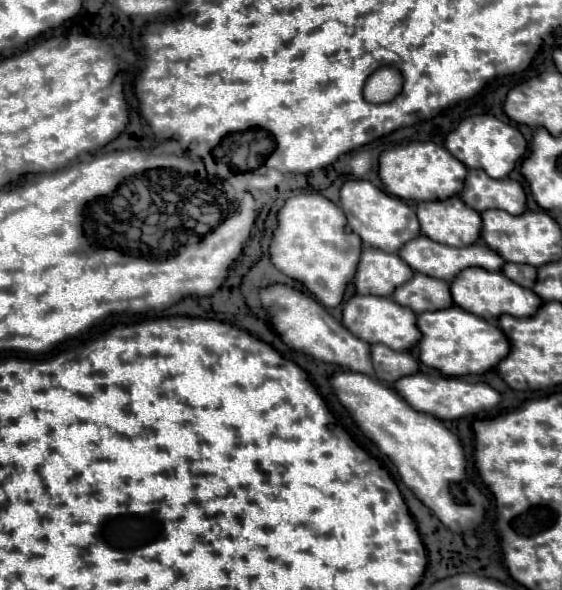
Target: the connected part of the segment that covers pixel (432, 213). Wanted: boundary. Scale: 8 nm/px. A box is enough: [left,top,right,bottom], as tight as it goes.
[417,195,481,247]

